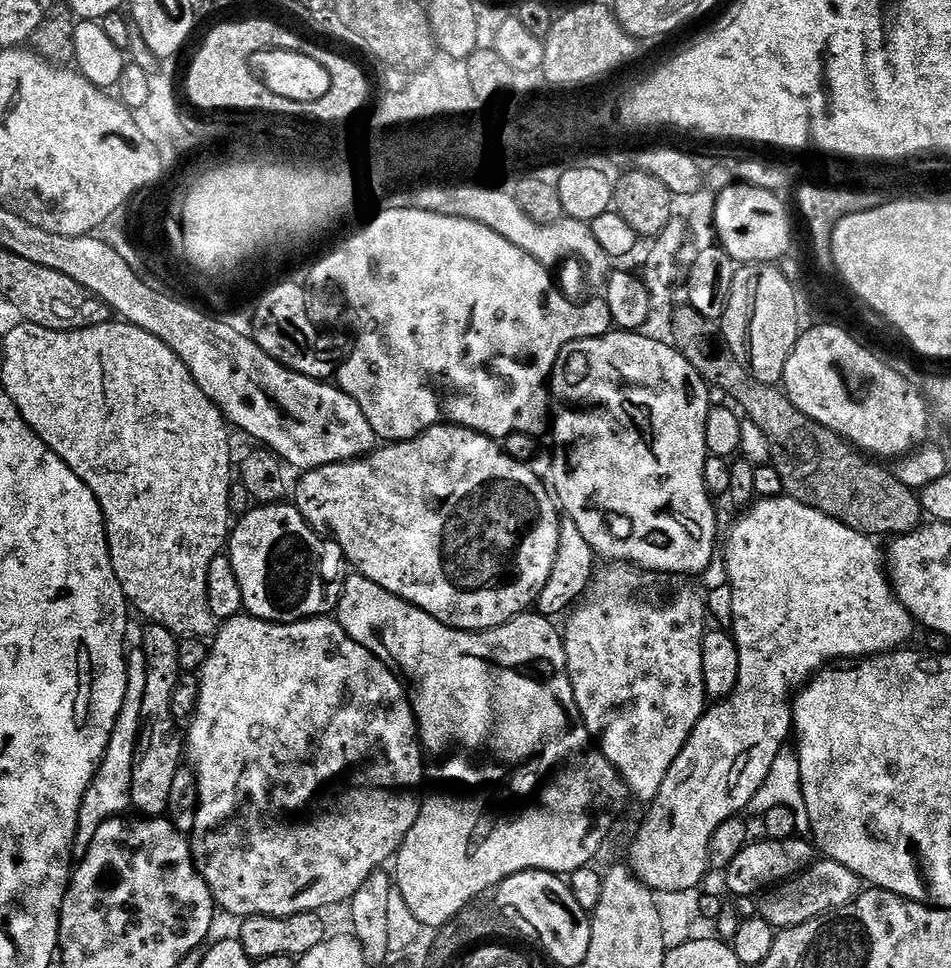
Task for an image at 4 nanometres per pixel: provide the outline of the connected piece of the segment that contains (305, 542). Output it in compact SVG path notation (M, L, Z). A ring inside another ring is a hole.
M292 502L252 506L252 509L250 509L249 512L237 522L237 524L235 521L234 527L231 529L228 537L226 555L234 566L234 574L238 574L238 586L242 590L242 602L244 603L243 611L249 616L253 616L259 620L265 620L271 624L297 624L299 620L310 620L323 617L325 615L324 576L320 573L320 540L322 541L321 533L309 526L306 522L306 518L302 518L302 514L296 508L295 503Z

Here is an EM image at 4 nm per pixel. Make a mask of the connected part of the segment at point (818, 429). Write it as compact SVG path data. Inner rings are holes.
M689 306L683 308L672 324L673 338L671 339L674 341L675 348L684 355L686 362L690 362L690 366L694 366L694 370L698 370L698 374L709 386L715 391L717 388L718 391L725 392L733 400L731 403L743 413L747 420L754 422L762 430L771 448L771 467L776 468L778 478L782 478L785 496L813 507L814 510L821 511L830 518L837 519L851 530L873 538L905 536L908 532L914 532L921 527L920 497L898 479L895 471L887 472L883 468L885 467L883 463L865 458L844 439L841 433L833 432L831 428L822 426L816 420L811 420L806 414L799 412L779 387L769 386L755 380L751 371L728 349L721 325L717 321L706 319L694 308Z

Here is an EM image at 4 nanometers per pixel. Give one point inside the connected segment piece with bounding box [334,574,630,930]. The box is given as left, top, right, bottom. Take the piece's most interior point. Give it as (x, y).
(518, 788)

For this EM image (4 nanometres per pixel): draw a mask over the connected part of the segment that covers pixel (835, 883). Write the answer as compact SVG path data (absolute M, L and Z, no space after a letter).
M827 858L815 861L807 872L777 885L765 898L760 910L761 919L777 930L793 928L802 922L827 915L855 901L862 891L862 881L846 866Z

